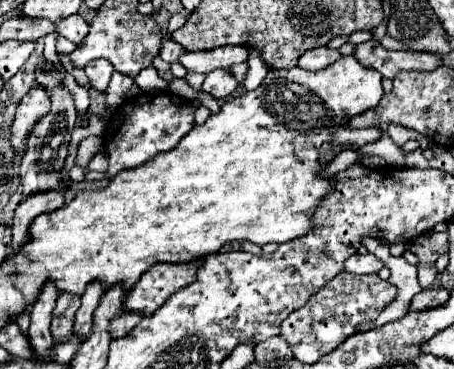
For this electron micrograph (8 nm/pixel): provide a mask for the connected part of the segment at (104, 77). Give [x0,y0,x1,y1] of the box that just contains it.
[85,59,113,91]

